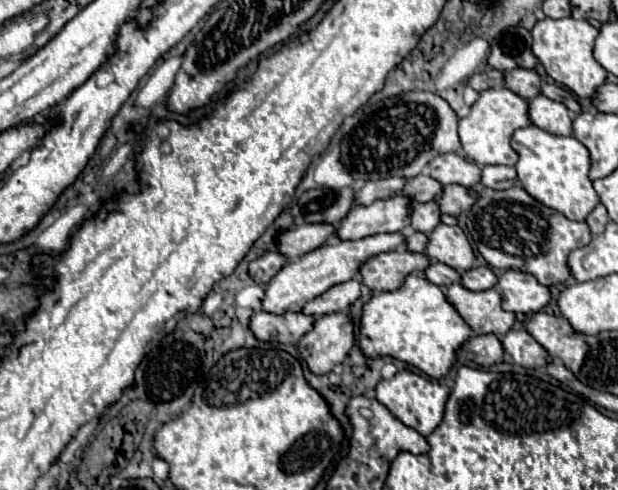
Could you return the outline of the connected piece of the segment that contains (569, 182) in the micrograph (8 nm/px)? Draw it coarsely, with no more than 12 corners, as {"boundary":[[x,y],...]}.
{"boundary":[[536,126],[514,132],[518,182],[584,220],[600,202],[588,150]]}

